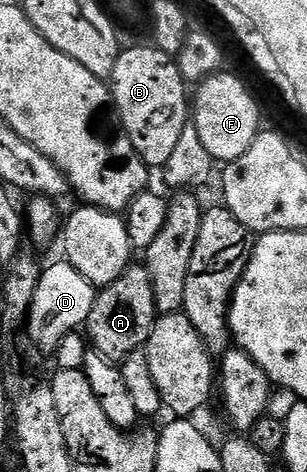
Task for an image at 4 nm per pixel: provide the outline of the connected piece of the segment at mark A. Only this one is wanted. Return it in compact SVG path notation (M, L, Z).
M132 264L119 278L112 280L112 284L101 287L97 291L94 303L92 304L92 312L88 316L84 330L88 335L89 345L93 349L101 352L108 361L121 364L128 356L132 356L132 352L145 347L158 315L156 296L152 296L152 280L148 276L145 265Z

